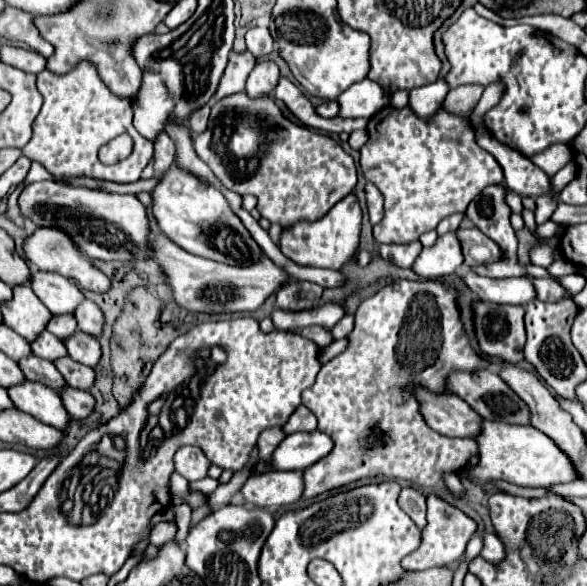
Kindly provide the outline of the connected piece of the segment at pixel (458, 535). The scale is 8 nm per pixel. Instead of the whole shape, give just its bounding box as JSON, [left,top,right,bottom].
[403,494,477,570]

